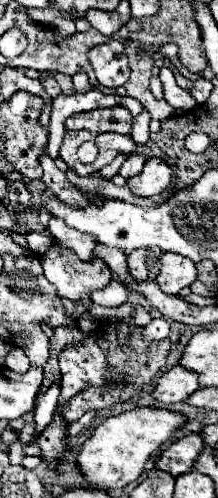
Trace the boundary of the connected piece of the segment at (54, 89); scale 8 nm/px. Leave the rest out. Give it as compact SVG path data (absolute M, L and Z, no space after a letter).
M43 72L41 74L41 84L43 84L43 88L45 88L45 92L51 96L51 98L57 98L59 94L61 94L61 86L57 84L57 80L49 74L49 72Z

